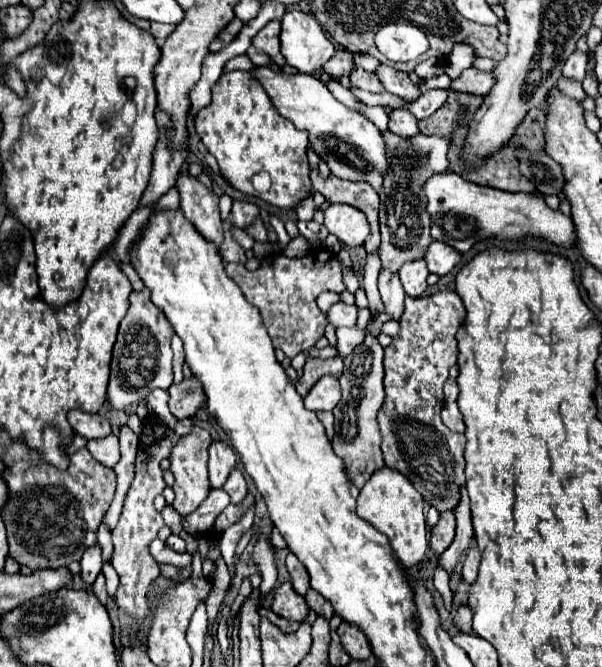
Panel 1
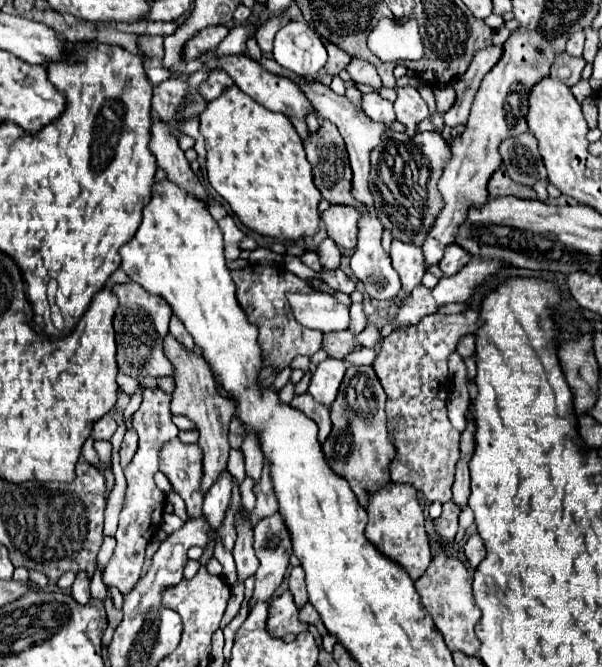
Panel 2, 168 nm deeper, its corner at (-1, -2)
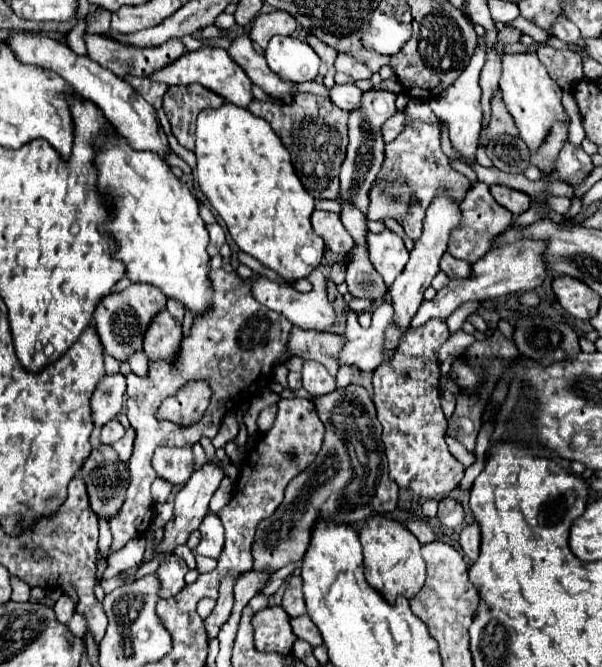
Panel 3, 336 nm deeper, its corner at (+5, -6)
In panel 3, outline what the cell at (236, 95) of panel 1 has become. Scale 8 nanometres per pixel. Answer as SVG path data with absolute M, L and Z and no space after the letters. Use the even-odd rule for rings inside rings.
M226 102L224 106L220 108L208 108L208 110L202 110L198 114L198 122L196 122L196 160L198 160L198 184L200 184L200 190L206 194L206 198L210 200L210 204L214 206L214 210L220 214L220 218L226 222L228 226L228 232L232 236L232 240L238 244L238 248L250 256L254 256L264 268L270 268L274 270L286 284L294 284L302 278L308 278L308 274L320 264L322 260L322 254L324 254L324 240L312 230L310 226L310 216L314 212L314 198L304 190L302 182L298 180L292 164L290 164L290 154L288 150L282 146L280 138L274 134L274 130L270 128L270 124L258 116L254 116L252 112L248 112L246 108L240 108L240 106L234 106L230 102Z

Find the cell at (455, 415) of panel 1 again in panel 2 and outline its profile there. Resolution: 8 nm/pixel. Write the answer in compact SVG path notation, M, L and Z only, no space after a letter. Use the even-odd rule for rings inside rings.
M456 352L450 356L448 366L452 376L452 390L448 398L448 420L458 432L462 432L466 430L466 412L470 408L470 394L466 388L466 366Z

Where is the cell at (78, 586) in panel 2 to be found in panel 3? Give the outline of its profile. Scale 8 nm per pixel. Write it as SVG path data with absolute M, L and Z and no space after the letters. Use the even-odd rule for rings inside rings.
M60 596L60 600L54 604L54 612L56 612L56 620L60 624L66 624L72 618L72 614L76 612L76 606L68 596Z

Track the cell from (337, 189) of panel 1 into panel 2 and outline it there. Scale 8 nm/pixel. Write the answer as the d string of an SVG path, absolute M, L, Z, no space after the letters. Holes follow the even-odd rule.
M324 120L320 124L318 134L312 134L310 140L304 142L306 154L308 154L308 162L312 164L312 172L314 172L314 184L316 188L322 192L322 196L330 202L330 204L348 204L358 208L358 212L362 210L362 202L358 202L352 194L350 194L350 178L352 178L352 170L350 170L350 160L346 158L346 148L342 142L342 136L338 134L338 128Z

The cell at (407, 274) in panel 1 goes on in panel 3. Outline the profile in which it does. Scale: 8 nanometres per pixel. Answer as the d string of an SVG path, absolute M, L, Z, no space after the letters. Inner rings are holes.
M384 230L380 234L368 232L366 242L368 242L368 258L372 266L384 278L384 282L392 286L392 282L400 276L400 272L408 262L404 240L396 232Z

